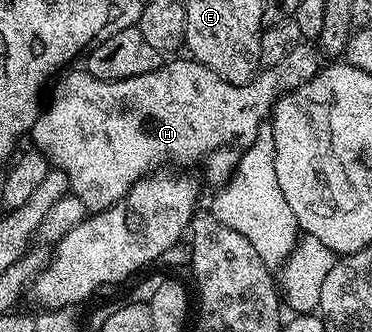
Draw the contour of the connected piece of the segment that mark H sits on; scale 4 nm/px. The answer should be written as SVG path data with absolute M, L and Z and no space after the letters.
M301 43L297 47L293 47L293 51L289 51L289 55L285 59L281 59L281 63L266 66L266 68L256 73L251 80L246 81L243 85L234 85L225 79L221 79L216 73L209 71L209 67L200 65L199 62L194 59L186 59L187 61L175 60L179 59L168 60L171 61L168 65L167 62L160 64L158 69L149 71L145 75L133 75L129 79L106 81L105 79L97 79L92 73L80 71L80 73L64 72L62 76L54 82L54 85L56 84L55 90L53 90L54 85L50 90L50 93L52 92L51 102L49 102L48 105L46 102L45 108L40 112L39 118L36 119L35 126L32 127L29 137L30 140L35 140L34 148L38 150L38 152L46 155L48 162L66 175L70 192L81 199L81 203L88 211L108 209L109 206L116 205L141 178L150 177L156 171L162 170L164 167L200 165L200 167L203 168L204 175L207 176L209 184L215 185L214 187L226 185L228 179L232 173L234 173L237 163L242 159L243 152L255 142L260 129L264 128L265 122L270 118L271 110L275 107L275 102L278 101L284 93L290 93L292 89L301 87L307 81L313 80L317 74L319 74L321 68L321 54L318 48L311 43Z

